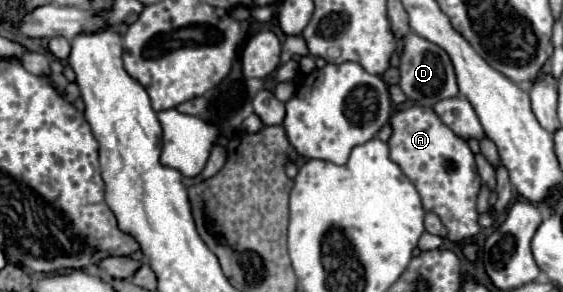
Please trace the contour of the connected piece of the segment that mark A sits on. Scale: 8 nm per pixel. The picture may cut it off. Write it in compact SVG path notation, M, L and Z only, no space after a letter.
M412 106L408 110L394 112L390 124L394 128L392 138L388 140L390 158L416 186L424 210L440 216L442 224L448 228L448 238L452 242L474 238L480 230L476 198L482 184L476 170L474 154L470 152L466 140L458 138L448 126L444 126L434 116L432 108Z

